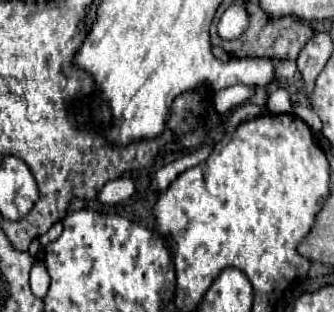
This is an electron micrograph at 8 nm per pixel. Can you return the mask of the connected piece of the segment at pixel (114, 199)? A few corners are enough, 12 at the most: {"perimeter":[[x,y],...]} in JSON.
{"perimeter":[[118,178],[98,195],[102,203],[115,205],[135,193],[132,178]]}

